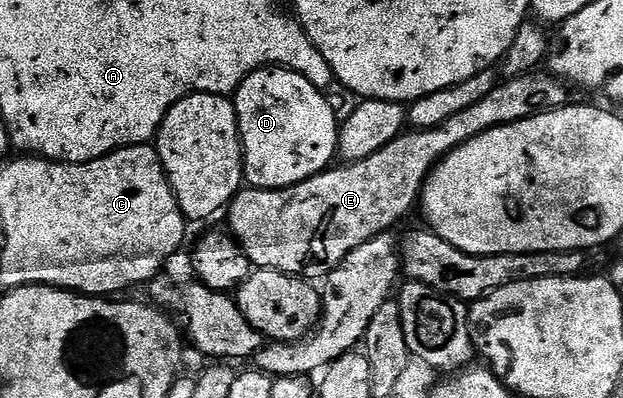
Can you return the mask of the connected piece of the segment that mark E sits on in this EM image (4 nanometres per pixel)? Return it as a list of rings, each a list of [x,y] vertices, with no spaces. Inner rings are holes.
[[[534,70],[528,76],[502,79],[497,87],[491,90],[491,94],[475,102],[475,106],[467,106],[467,110],[451,114],[447,122],[434,128],[406,131],[367,158],[342,163],[342,168],[330,167],[317,176],[299,182],[294,188],[246,187],[233,197],[233,203],[227,209],[230,228],[228,231],[245,251],[254,269],[270,268],[288,276],[302,277],[310,282],[320,281],[328,276],[332,268],[338,268],[351,250],[363,246],[376,236],[388,233],[392,224],[399,223],[412,210],[429,171],[444,156],[446,159],[456,148],[487,130],[526,120],[539,112],[553,112],[556,108],[565,107],[571,100],[568,91],[570,92],[570,89],[562,81],[545,70]]]

